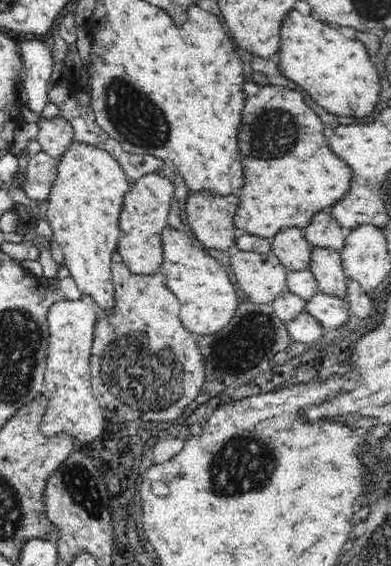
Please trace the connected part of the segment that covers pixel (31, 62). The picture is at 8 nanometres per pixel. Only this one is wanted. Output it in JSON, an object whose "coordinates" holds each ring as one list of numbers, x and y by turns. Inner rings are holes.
{"coordinates":[[40,38,39,41,30,39,23,40,19,49,23,64,20,78,28,94,29,108,42,114,46,104,50,103,50,73,54,66,50,53,52,45,48,45,44,38]]}

